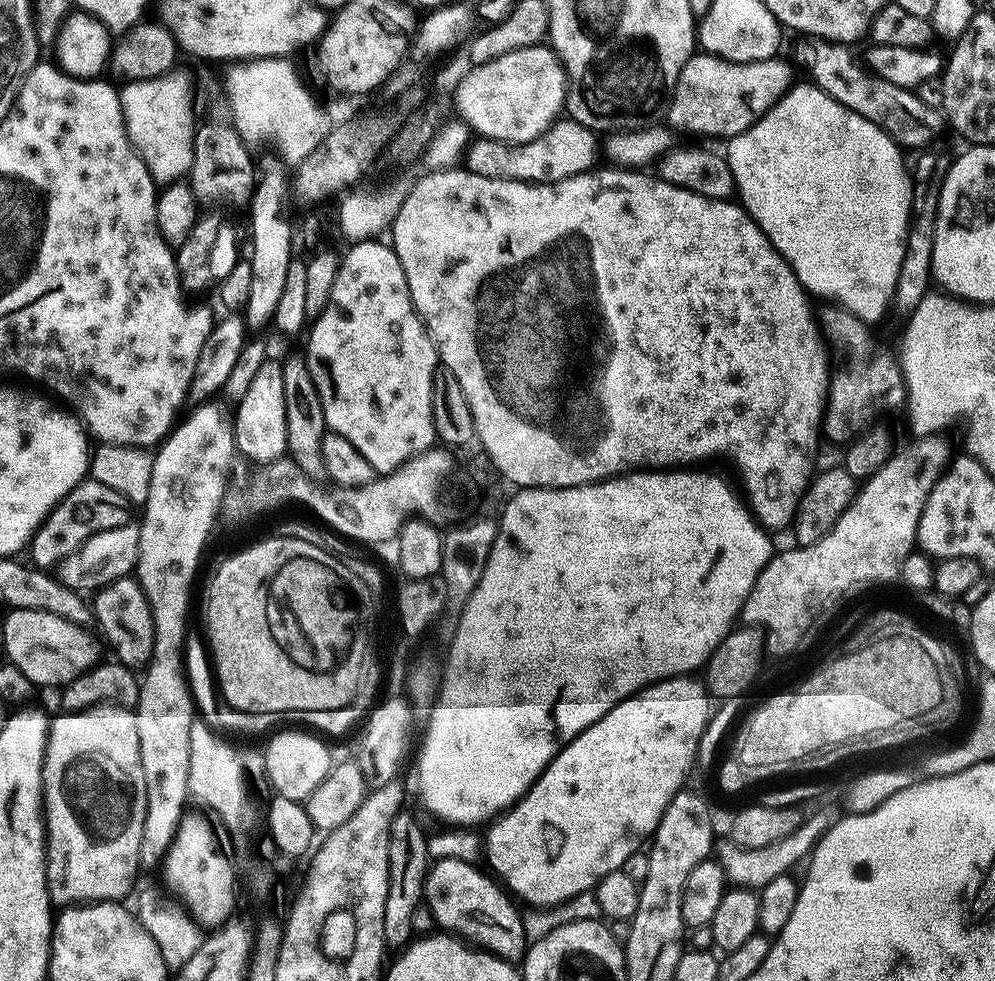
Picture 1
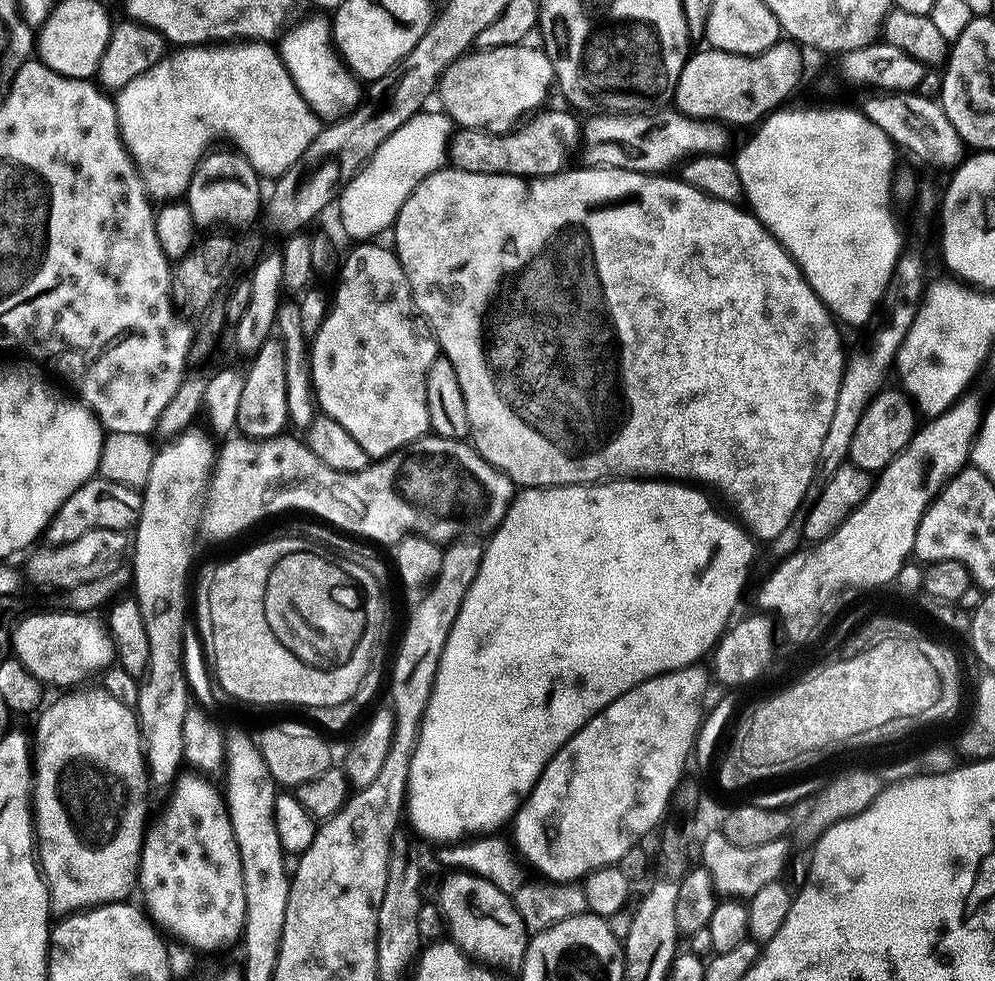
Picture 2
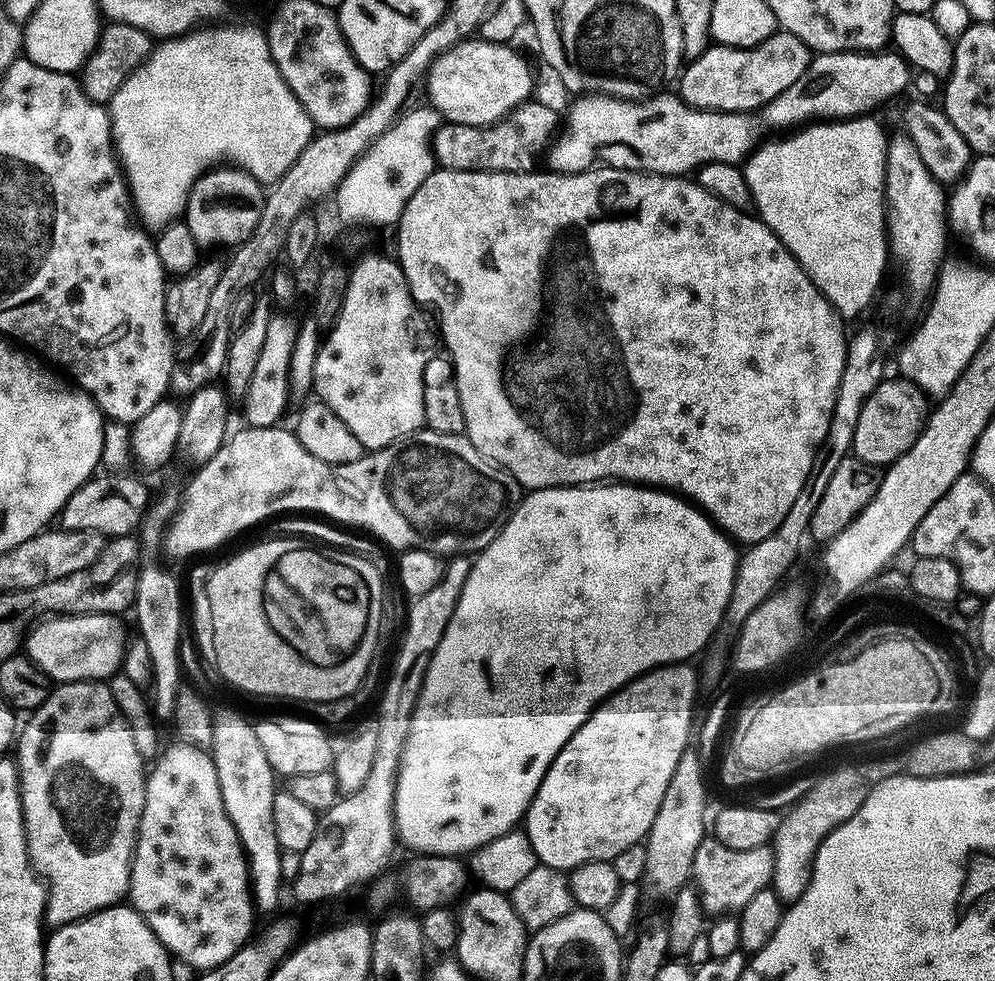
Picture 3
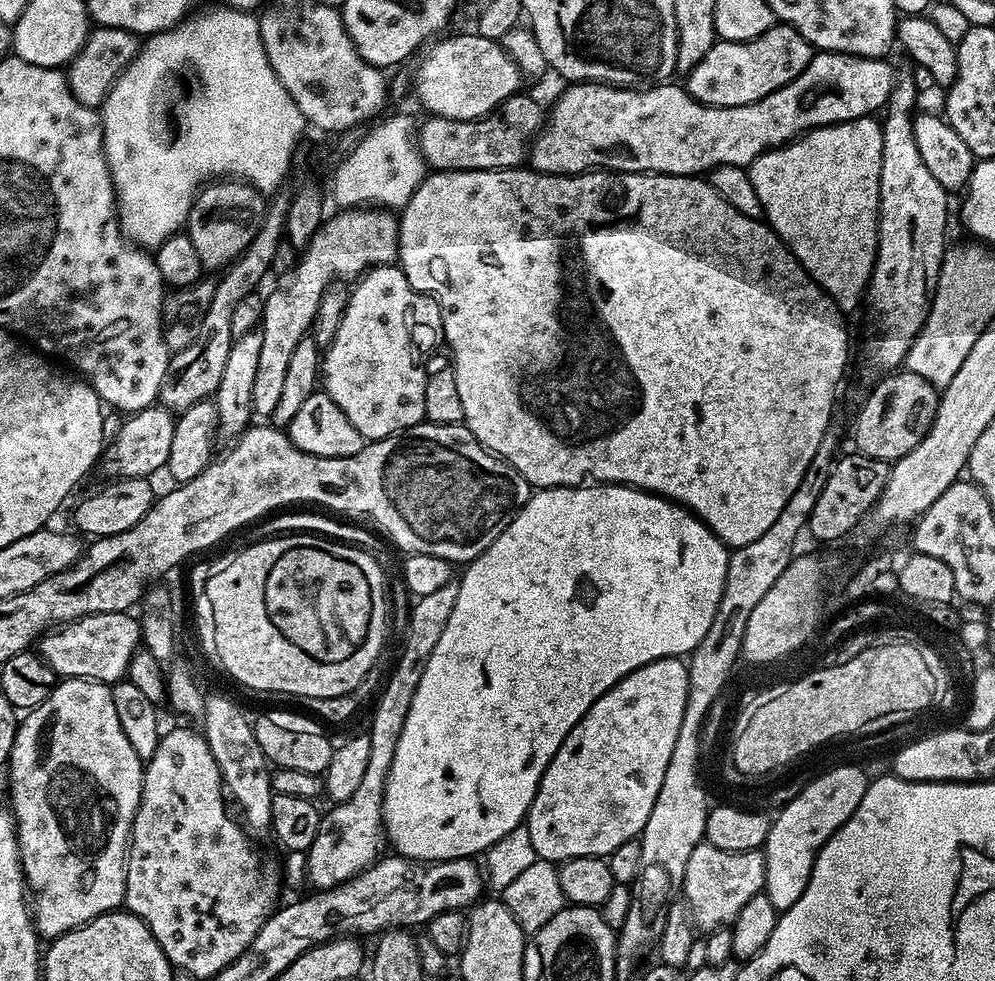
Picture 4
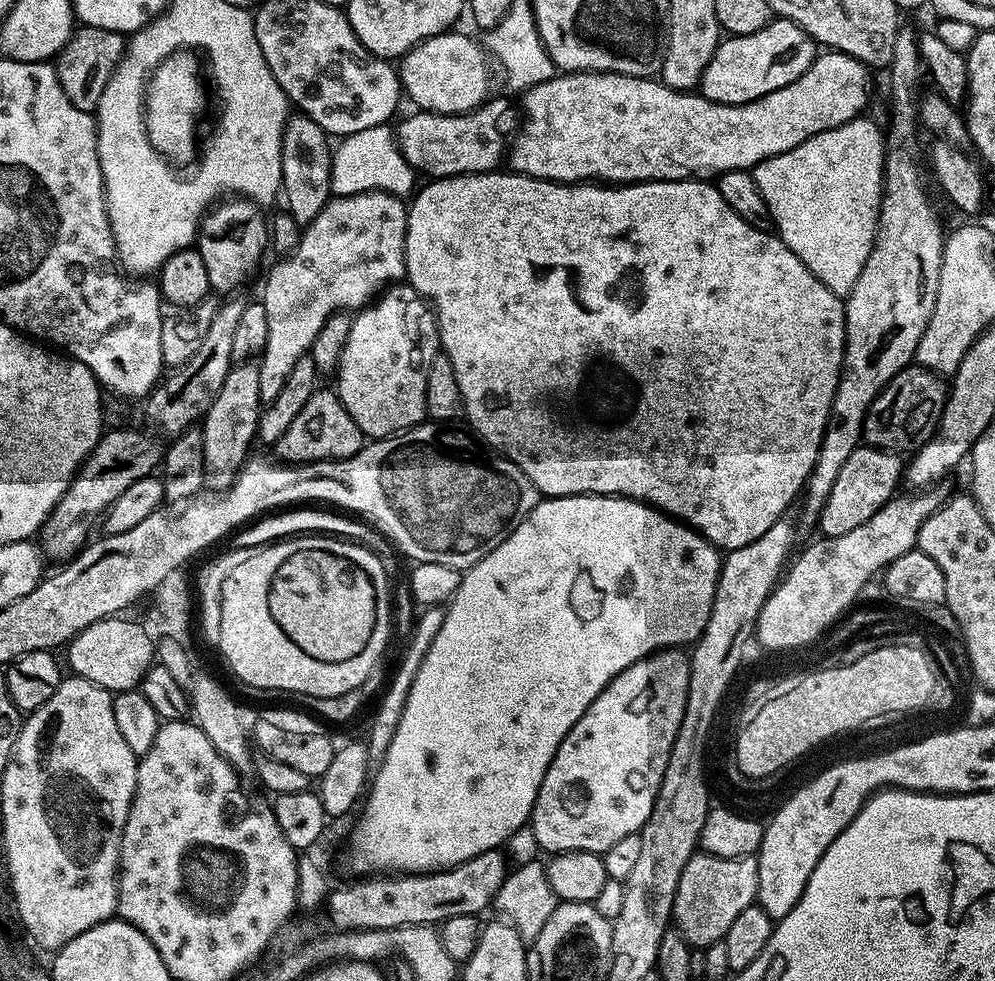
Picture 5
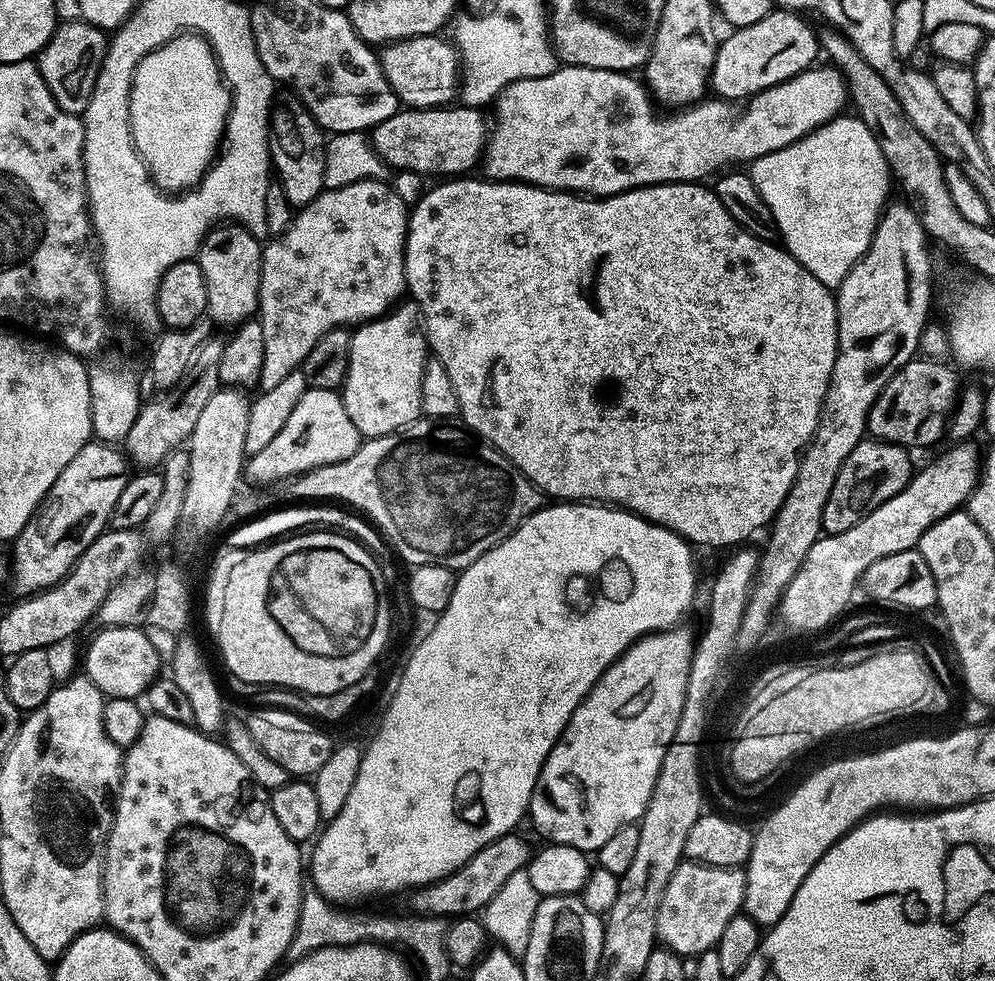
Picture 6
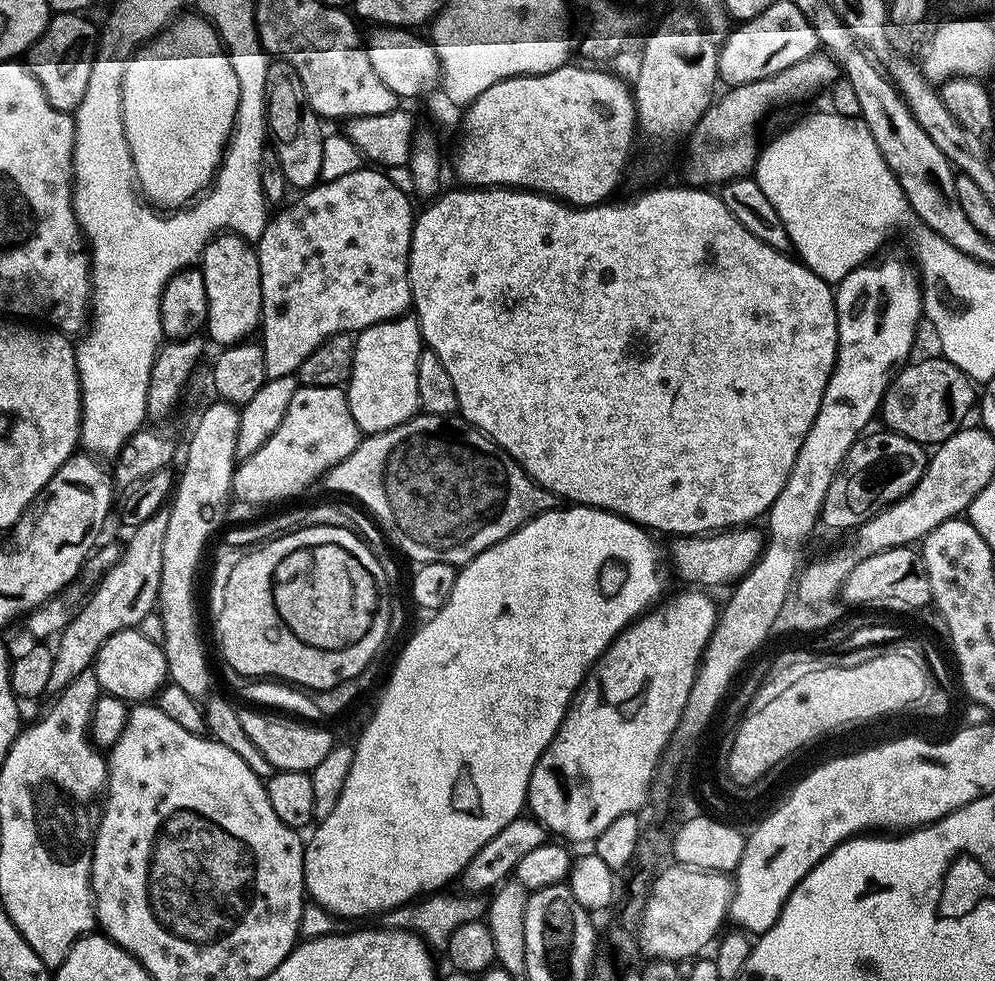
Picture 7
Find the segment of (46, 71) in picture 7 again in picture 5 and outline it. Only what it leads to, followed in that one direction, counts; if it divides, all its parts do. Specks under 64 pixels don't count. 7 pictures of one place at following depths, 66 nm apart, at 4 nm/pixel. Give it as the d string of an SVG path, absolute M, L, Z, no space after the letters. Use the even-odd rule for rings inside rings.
M87 26L77 27L68 39L68 45L54 60L56 76L60 80L62 90L66 90L66 98L70 98L70 102L78 106L78 110L95 113L102 98L102 90L106 90L106 82L110 82L110 74L114 74L125 51L125 33Z

